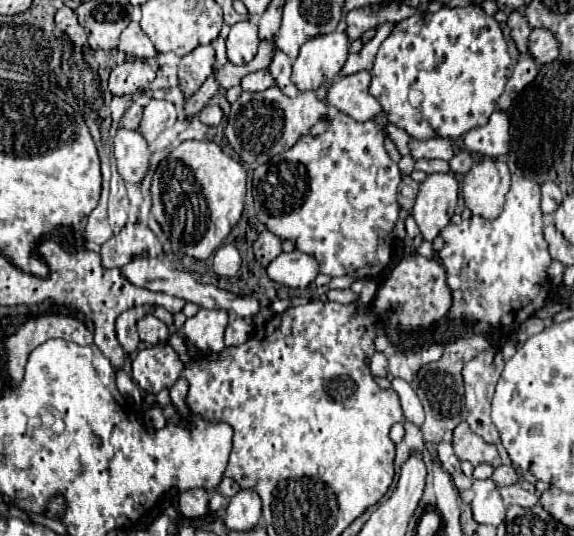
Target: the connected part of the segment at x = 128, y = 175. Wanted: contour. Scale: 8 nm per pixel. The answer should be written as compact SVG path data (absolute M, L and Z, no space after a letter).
M118 129L114 137L114 157L120 177L128 185L140 185L150 163L150 151L144 137L138 131Z

